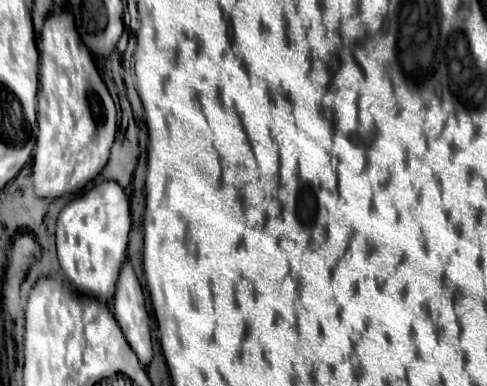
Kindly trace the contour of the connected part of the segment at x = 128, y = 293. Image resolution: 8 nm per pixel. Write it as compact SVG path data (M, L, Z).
M126 262L120 270L120 280L114 294L114 318L128 342L136 352L140 364L148 366L152 362L152 340L150 340L150 316L144 306L144 294L140 282Z

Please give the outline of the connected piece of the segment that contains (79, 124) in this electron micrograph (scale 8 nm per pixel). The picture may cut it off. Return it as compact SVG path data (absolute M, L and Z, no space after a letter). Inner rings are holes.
M50 14L40 34L38 136L32 156L32 186L36 198L54 200L84 188L108 162L114 136L114 102L96 70L92 54L76 32L72 14Z

